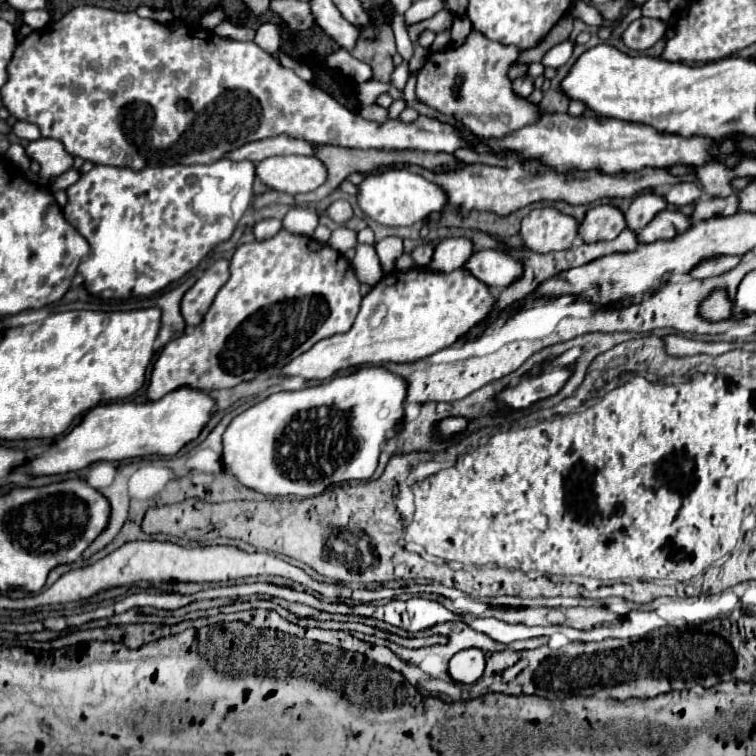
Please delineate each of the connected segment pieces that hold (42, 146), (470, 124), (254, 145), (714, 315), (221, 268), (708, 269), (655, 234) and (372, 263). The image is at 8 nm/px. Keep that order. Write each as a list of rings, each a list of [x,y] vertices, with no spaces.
[[[38,139],[26,145],[26,155],[40,165],[40,179],[48,183],[52,177],[72,169],[72,155],[66,153],[64,145],[56,139]]]
[[[472,31],[462,47],[428,55],[424,67],[418,71],[416,97],[424,105],[462,121],[474,135],[504,137],[540,117],[538,105],[512,93],[508,69],[519,55],[518,47],[504,47]]]
[[[278,135],[278,137],[268,137],[268,139],[260,139],[260,141],[246,143],[244,147],[238,147],[236,151],[230,151],[230,153],[224,155],[224,157],[232,159],[232,161],[252,161],[252,163],[258,163],[258,161],[262,161],[262,159],[266,159],[266,157],[274,157],[274,155],[292,155],[292,153],[298,153],[298,155],[312,155],[312,143],[302,141],[302,139],[292,139],[292,137],[286,137],[286,135]]]
[[[712,291],[712,295],[700,303],[700,315],[704,315],[704,319],[712,319],[712,323],[718,323],[720,319],[732,319],[732,307],[734,301],[728,299],[724,291]]]
[[[218,259],[212,263],[212,267],[208,267],[204,271],[204,275],[194,283],[194,287],[190,287],[182,299],[182,315],[186,325],[192,329],[196,327],[204,315],[208,313],[214,295],[218,293],[218,289],[228,281],[230,271],[228,271],[228,261],[226,259]]]
[[[716,255],[710,259],[704,259],[702,263],[698,263],[688,275],[692,279],[704,279],[704,277],[714,277],[720,273],[726,273],[730,269],[734,269],[740,263],[740,257],[732,257],[732,255]]]
[[[664,209],[660,213],[656,213],[656,217],[636,233],[636,239],[640,239],[640,245],[650,245],[656,243],[660,239],[672,239],[680,233],[684,233],[690,227],[690,217],[678,213],[678,211],[670,211]]]
[[[358,245],[356,247],[356,257],[352,261],[352,269],[358,275],[360,283],[376,285],[382,279],[380,259],[378,259],[372,245]]]

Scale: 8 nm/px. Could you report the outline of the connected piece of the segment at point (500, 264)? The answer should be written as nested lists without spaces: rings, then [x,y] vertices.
[[[496,249],[474,253],[464,267],[492,289],[504,289],[508,283],[516,281],[516,275],[520,275],[520,261]]]

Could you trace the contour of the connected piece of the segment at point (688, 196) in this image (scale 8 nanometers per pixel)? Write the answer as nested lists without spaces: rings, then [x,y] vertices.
[[[680,181],[670,187],[666,193],[666,201],[672,205],[690,205],[702,195],[702,189],[696,181]]]

